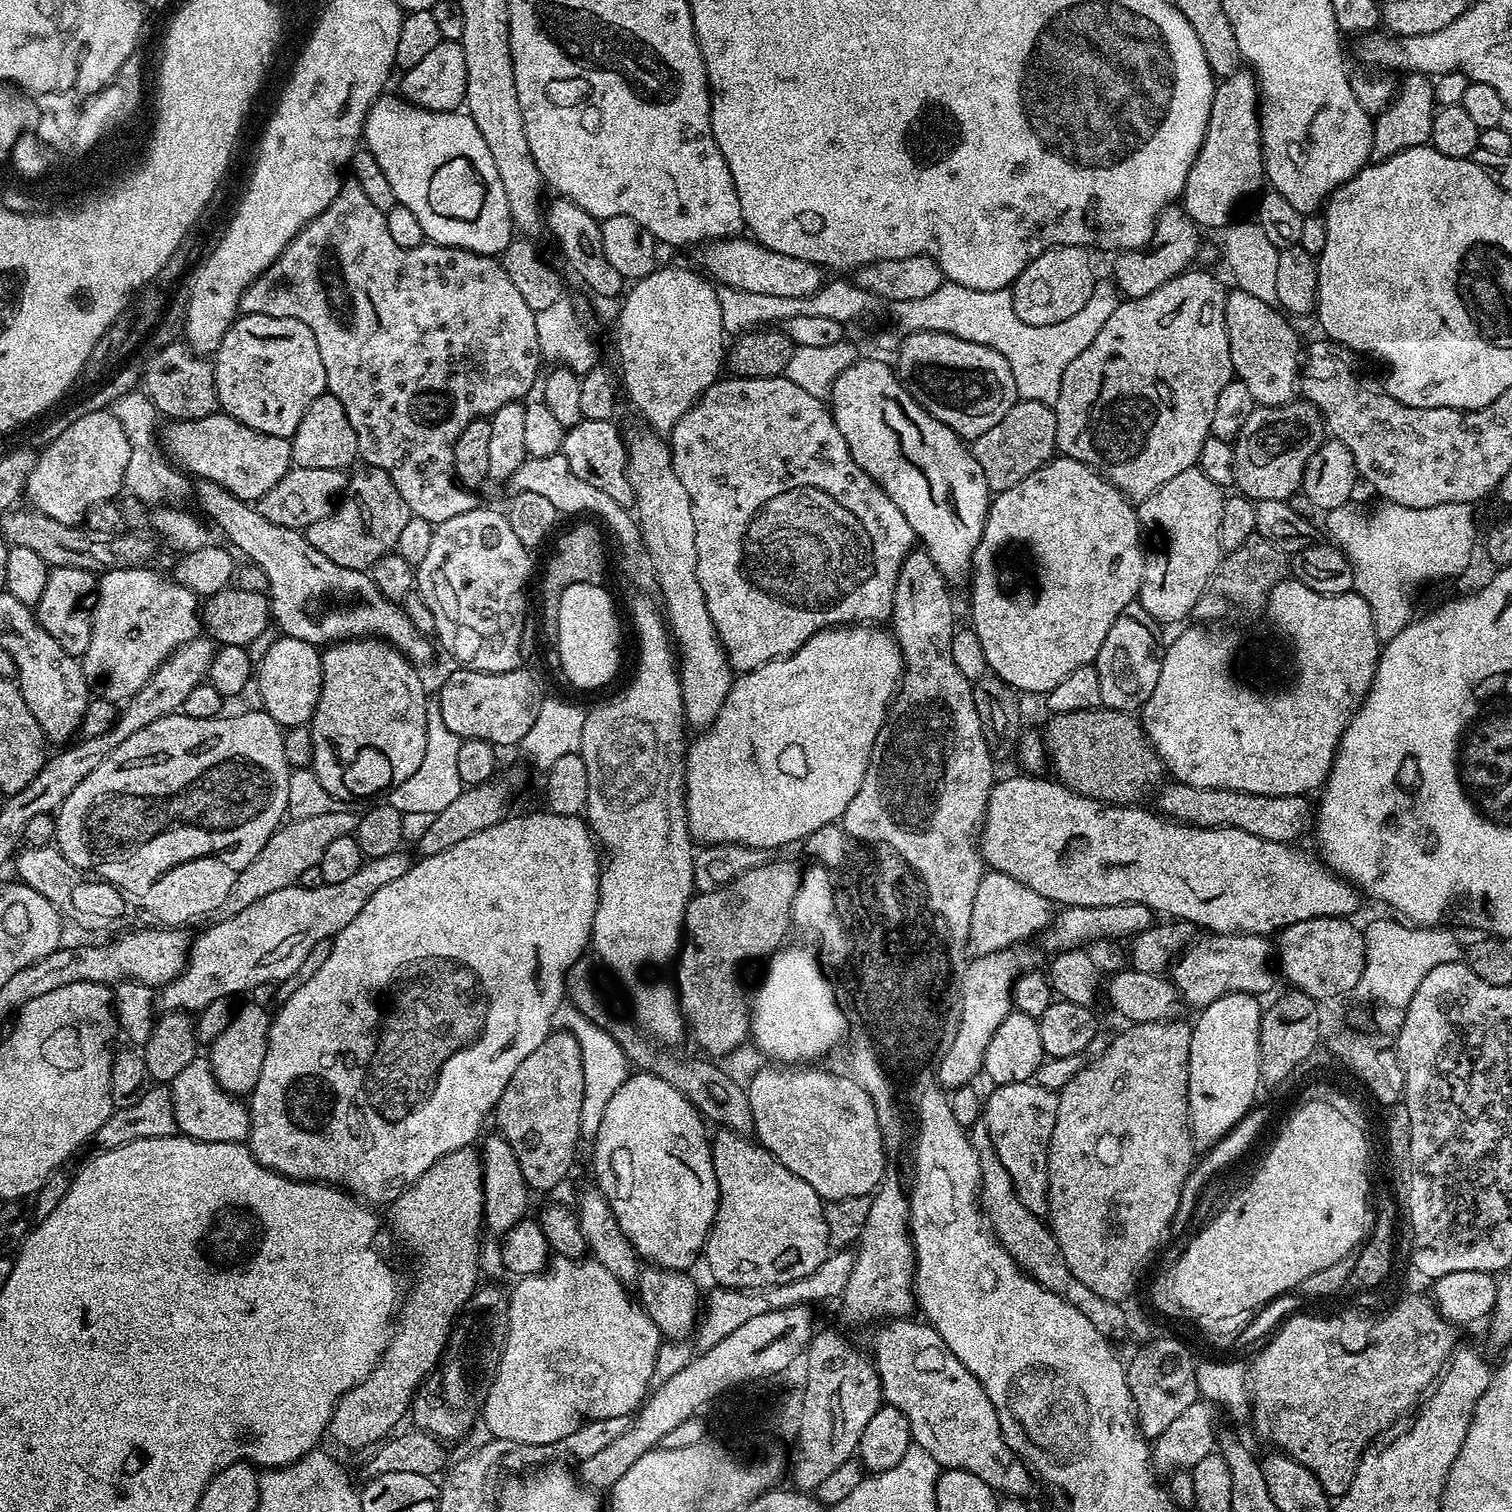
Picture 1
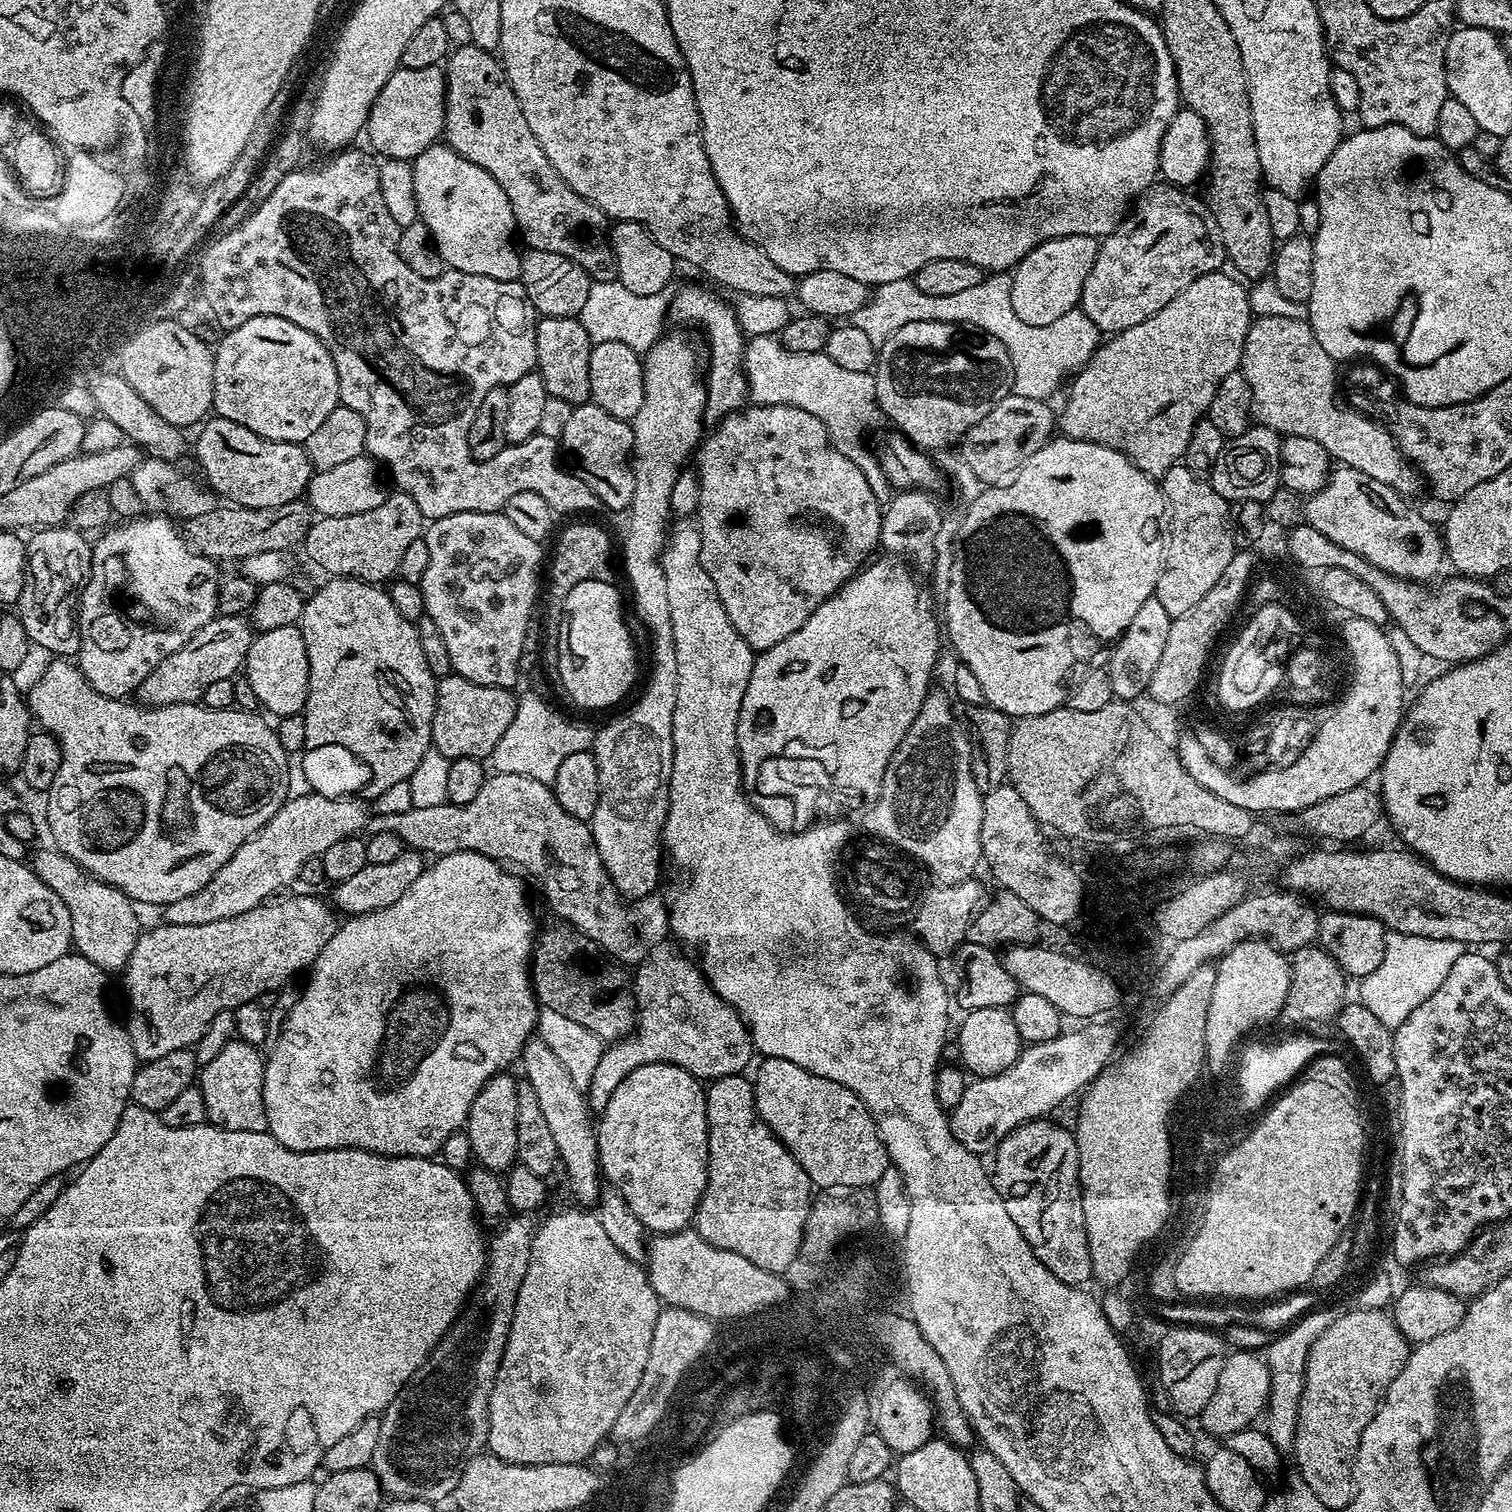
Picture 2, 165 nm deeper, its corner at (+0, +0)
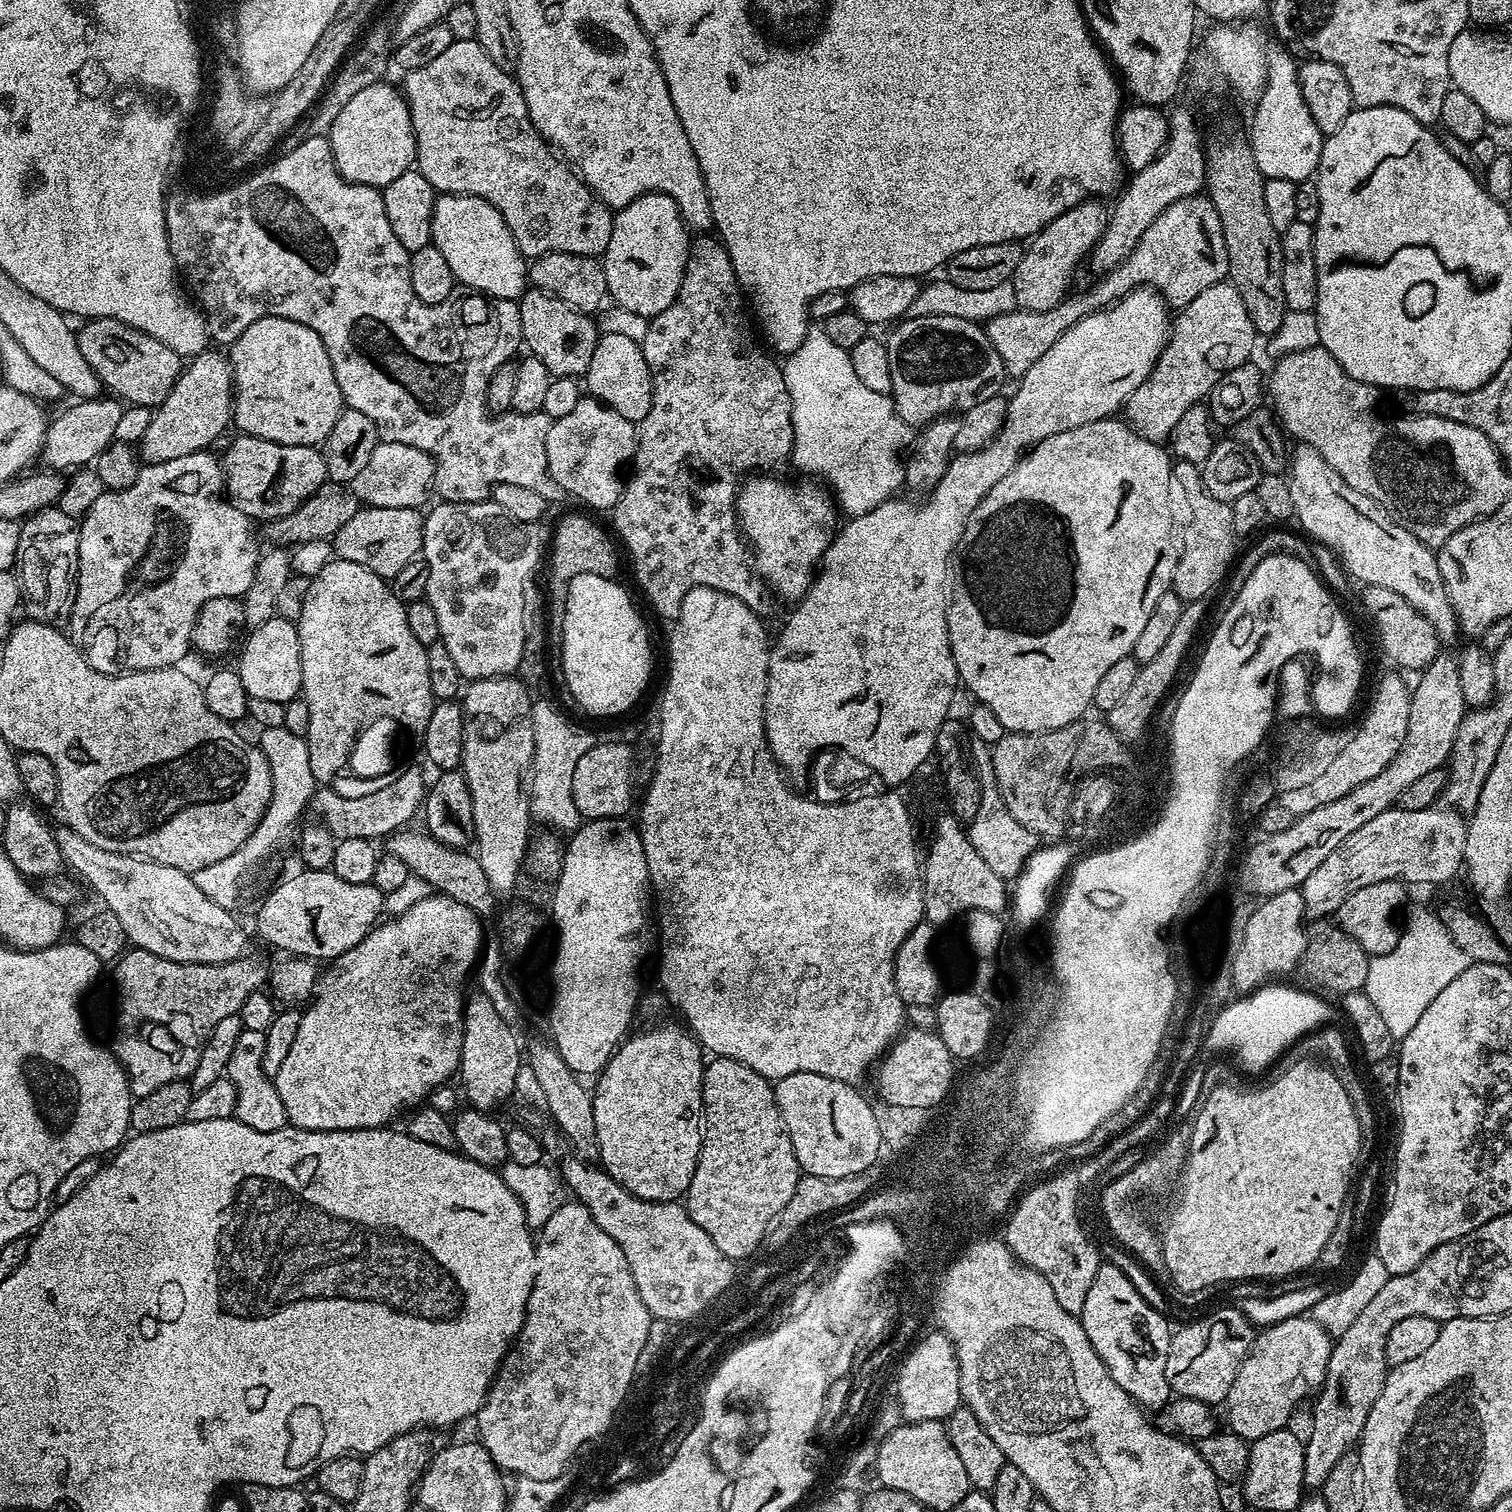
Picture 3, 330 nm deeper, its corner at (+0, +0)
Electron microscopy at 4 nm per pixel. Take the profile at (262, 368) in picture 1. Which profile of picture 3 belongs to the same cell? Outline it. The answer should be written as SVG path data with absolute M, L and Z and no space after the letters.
M267 316L258 318L258 322L250 322L230 346L230 363L234 385L232 418L243 435L266 438L279 444L320 446L330 430L334 430L334 422L338 422L346 407L334 378L334 366L330 366L330 354L326 354L326 346L322 346L322 338L318 338L310 326L302 326L302 322L290 322L290 318L281 316Z

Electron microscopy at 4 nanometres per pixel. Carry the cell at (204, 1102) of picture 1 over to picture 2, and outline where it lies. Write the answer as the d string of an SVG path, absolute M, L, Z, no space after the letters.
M234 1038L218 1055L198 1072L198 1087L202 1102L206 1106L207 1123L226 1130L243 1132L267 1132L266 1106L262 1098L264 1085L264 1061L261 1049L255 1044L247 1044Z

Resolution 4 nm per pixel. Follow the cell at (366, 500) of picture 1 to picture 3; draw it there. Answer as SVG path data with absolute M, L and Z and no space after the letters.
M361 507L359 512L338 530L334 538L334 552L346 562L358 562L358 566L366 566L366 570L374 570L374 574L390 578L421 555L424 546L424 516L419 508L369 508Z

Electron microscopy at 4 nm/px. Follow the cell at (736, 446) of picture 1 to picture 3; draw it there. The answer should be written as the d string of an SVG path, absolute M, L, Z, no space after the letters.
M753 475L741 483L740 491L736 493L736 519L745 541L750 545L754 567L761 580L779 599L781 596L784 600L795 602L802 599L812 585L812 577L837 531L838 508L829 489L819 483L808 482L812 484L800 484L797 488L791 488L780 480L763 480L760 476L763 475Z

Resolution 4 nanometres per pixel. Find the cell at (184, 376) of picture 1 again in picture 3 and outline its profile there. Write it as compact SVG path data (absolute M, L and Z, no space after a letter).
M89 319L84 329L79 329L80 349L86 362L96 372L105 389L113 397L138 408L155 409L170 394L174 382L180 377L182 358L170 346L150 338L136 328L127 328L117 320Z

